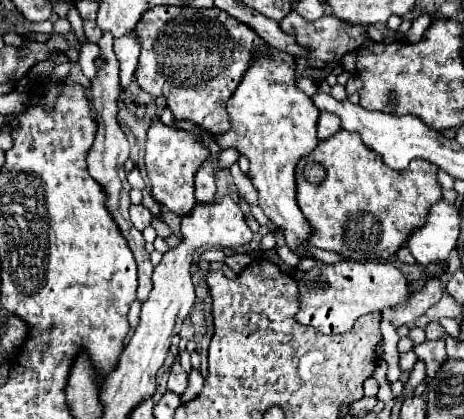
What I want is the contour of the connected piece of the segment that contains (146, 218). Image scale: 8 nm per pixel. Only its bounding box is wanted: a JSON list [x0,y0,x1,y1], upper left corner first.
[130,204,152,232]

